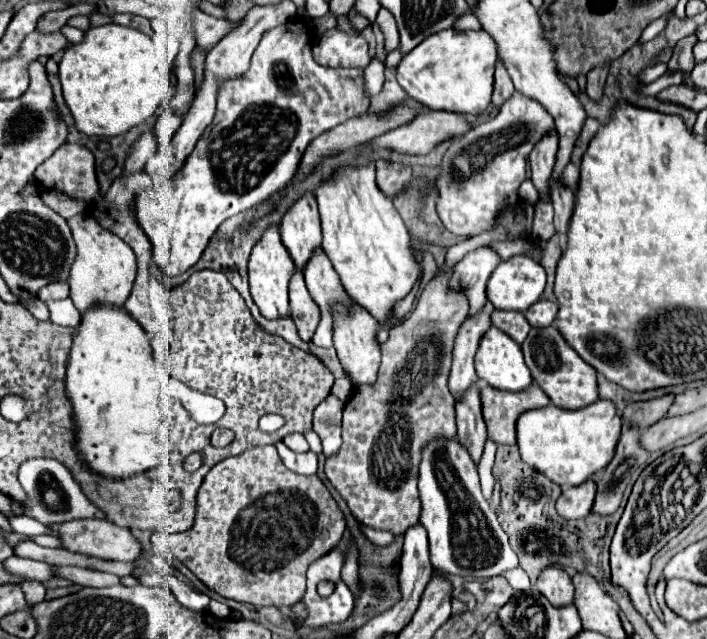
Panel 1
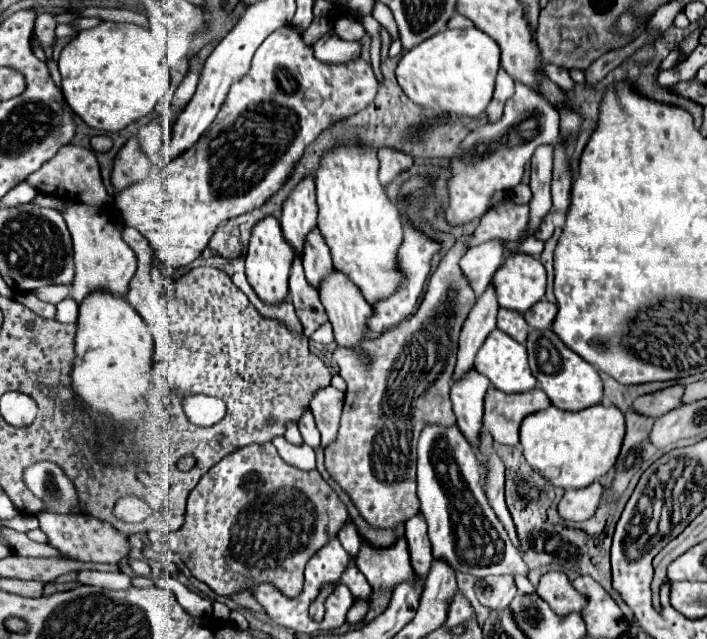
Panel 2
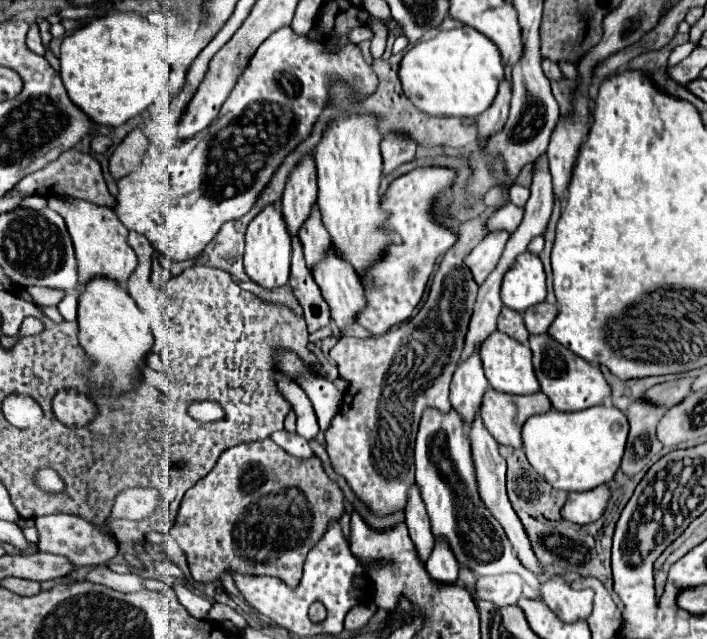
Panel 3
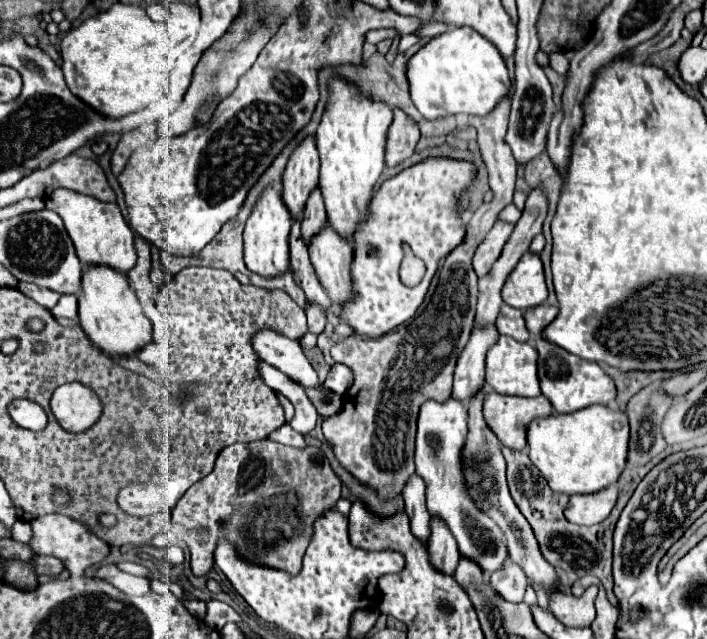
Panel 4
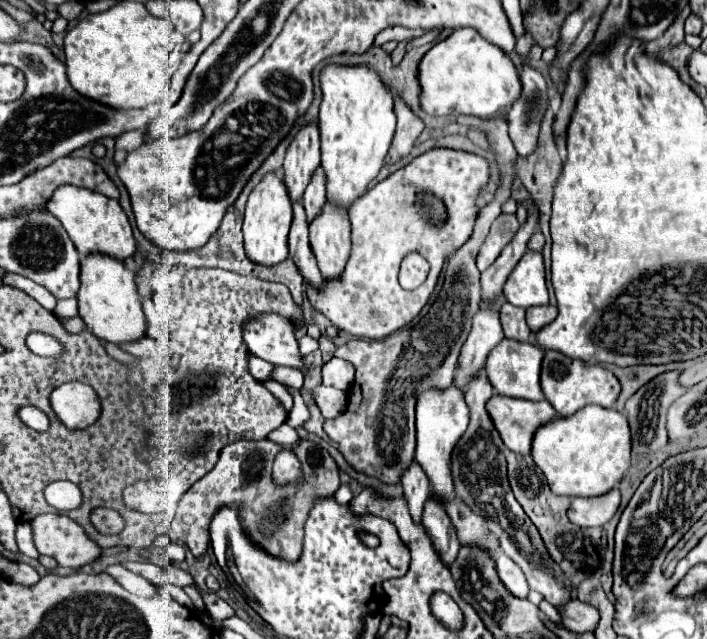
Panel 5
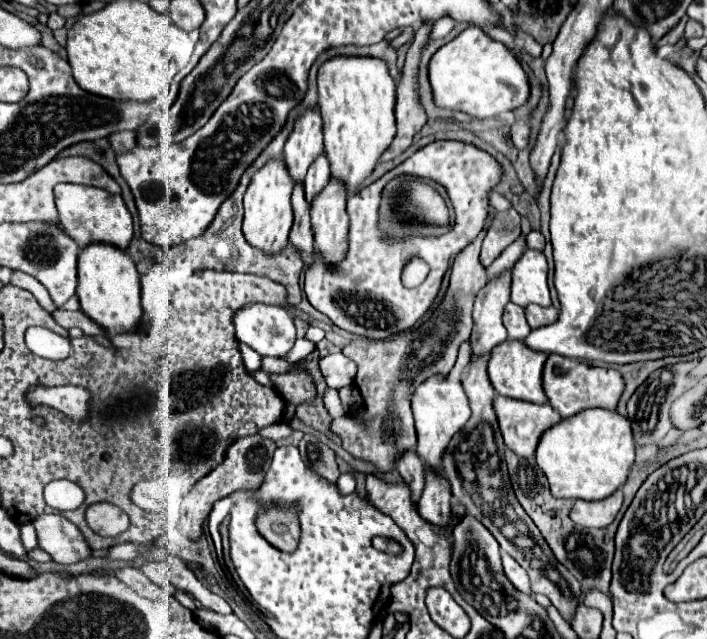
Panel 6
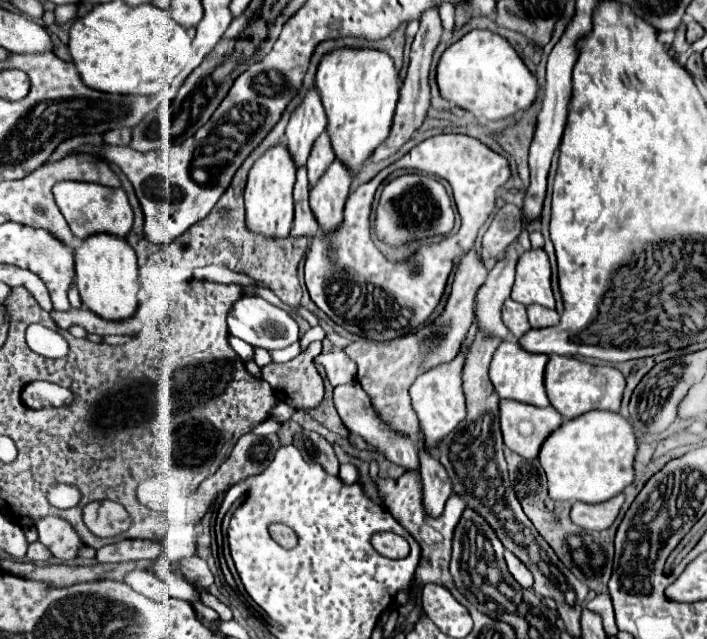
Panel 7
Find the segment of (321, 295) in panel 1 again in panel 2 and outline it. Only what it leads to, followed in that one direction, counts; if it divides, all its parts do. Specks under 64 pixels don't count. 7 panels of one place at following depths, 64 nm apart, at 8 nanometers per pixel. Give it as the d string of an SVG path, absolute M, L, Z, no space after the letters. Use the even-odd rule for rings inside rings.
M314 230L306 240L302 264L304 264L306 280L314 288L320 288L322 280L334 272L334 266L332 266L332 260L330 260L330 250L324 244L324 238L318 230ZM324 322L312 336L310 336L312 342L318 342L318 344L330 344L334 340L334 334L332 334L332 326L328 322Z

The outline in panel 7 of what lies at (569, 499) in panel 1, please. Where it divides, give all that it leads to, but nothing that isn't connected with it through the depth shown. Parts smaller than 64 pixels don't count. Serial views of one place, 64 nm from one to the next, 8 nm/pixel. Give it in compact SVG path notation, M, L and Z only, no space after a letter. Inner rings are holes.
M624 494L614 496L612 500L606 500L604 504L580 504L574 502L570 518L574 524L586 530L606 530L616 520L620 508L624 502Z

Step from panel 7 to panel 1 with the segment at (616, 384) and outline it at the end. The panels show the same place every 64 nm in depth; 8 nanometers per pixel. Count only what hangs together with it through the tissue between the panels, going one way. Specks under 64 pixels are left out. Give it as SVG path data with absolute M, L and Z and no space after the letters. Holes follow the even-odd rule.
M556 326L532 328L528 338L522 342L522 354L524 354L526 366L532 372L532 378L548 394L552 404L556 404L560 408L576 410L576 408L584 408L598 400L596 370L590 364L586 364L576 354L574 348L568 346L568 342L564 340L564 336L560 334L560 330Z

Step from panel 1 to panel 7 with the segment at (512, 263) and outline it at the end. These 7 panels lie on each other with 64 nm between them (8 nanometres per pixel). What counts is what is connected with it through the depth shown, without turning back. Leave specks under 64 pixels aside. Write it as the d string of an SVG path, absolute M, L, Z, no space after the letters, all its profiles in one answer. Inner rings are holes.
M526 250L516 264L516 282L512 286L512 300L528 306L540 304L554 308L550 286L550 262L544 250Z

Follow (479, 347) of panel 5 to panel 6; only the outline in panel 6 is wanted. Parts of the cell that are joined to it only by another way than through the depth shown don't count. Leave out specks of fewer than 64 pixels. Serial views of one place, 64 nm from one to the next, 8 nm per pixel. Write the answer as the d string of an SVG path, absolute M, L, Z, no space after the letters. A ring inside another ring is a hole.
M510 272L484 286L474 302L474 328L470 334L470 356L484 356L508 340L502 324L502 310L510 300Z

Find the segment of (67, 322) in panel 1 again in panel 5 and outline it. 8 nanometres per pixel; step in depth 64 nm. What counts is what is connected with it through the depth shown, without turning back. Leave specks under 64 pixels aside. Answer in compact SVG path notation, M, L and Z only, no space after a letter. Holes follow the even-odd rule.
M68 298L68 300L58 300L56 308L54 308L54 314L58 318L72 318L72 316L78 316L78 302L76 298Z

